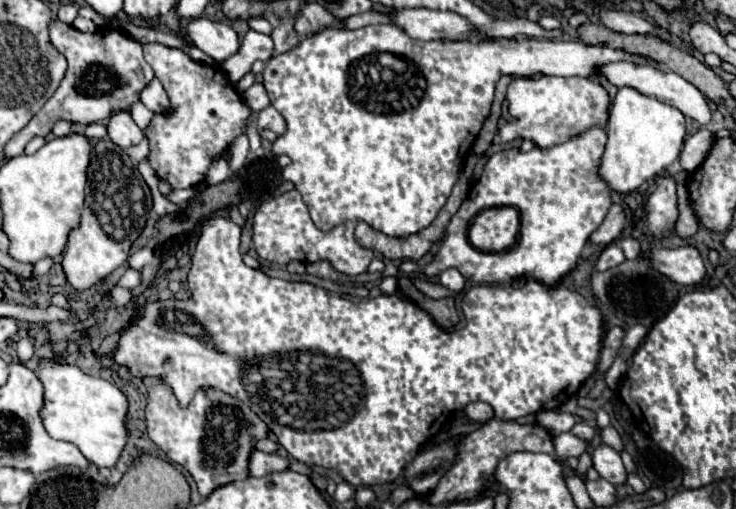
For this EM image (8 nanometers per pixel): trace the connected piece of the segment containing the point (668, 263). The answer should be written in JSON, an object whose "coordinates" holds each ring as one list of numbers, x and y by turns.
{"coordinates":[[655,246,649,252,645,252,645,256,653,260,653,266,661,274,665,274,681,286,697,286,707,274,703,258,693,246,681,246,675,250]]}

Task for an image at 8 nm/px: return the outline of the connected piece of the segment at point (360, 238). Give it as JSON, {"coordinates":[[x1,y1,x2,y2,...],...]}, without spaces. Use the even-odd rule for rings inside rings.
{"coordinates":[[457,182,447,204,441,208,439,216,435,218,435,222,421,230,419,234,413,234,409,238,389,238,381,232,375,232,371,226,367,226,365,222,359,222,355,228,355,238,363,248,375,250,379,254,383,254,385,258,391,260,419,260,421,256,425,256,429,252,429,248,433,246,435,240,439,240,451,220,451,216,459,210,461,202,467,196,467,184,465,182]]}

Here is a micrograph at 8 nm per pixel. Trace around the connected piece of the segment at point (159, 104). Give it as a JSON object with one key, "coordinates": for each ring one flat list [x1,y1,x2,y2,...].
{"coordinates":[[157,78,141,92,141,102,143,102,151,112,157,112,157,114,167,114,167,112,171,110,169,96,167,96,165,88,161,86,161,82,159,82]]}

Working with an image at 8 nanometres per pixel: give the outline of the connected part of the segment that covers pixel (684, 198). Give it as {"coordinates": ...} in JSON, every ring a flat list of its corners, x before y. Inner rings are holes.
{"coordinates":[[679,184,677,196,679,196,679,237,688,239,695,236,695,232,699,230,699,218,695,216,695,210,691,208,687,186]]}

